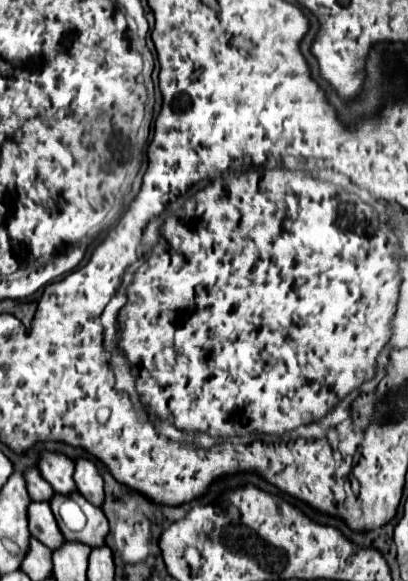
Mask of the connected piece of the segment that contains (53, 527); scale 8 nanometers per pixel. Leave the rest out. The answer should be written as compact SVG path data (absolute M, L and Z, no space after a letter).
M33 502L29 506L29 530L39 542L47 544L51 550L57 550L65 542L47 502Z

